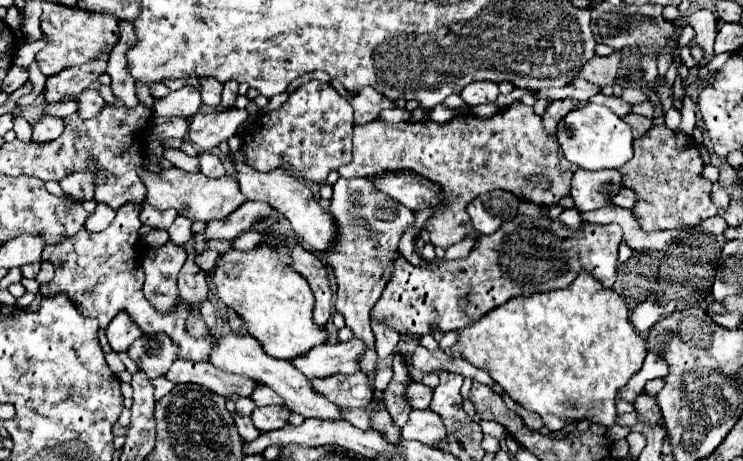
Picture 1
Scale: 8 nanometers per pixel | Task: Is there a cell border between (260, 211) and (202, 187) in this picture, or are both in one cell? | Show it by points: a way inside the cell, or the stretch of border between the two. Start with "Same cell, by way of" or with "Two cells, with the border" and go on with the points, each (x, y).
Two cells, with the border (206, 222), (229, 217), (230, 213), (233, 213), (247, 200)

